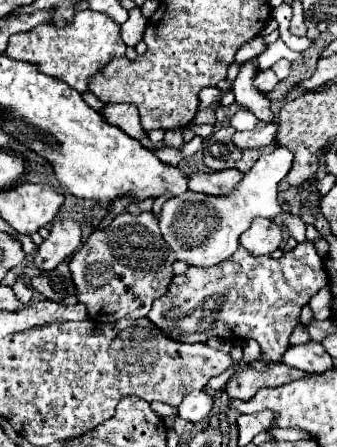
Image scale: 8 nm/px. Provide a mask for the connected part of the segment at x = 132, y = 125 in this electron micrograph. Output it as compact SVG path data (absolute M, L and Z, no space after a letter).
M105 103L103 105L103 117L123 129L129 137L133 139L139 139L147 149L155 149L157 143L153 143L147 133L141 129L141 123L139 123L139 113L137 113L137 107L135 105L129 105L129 103Z

